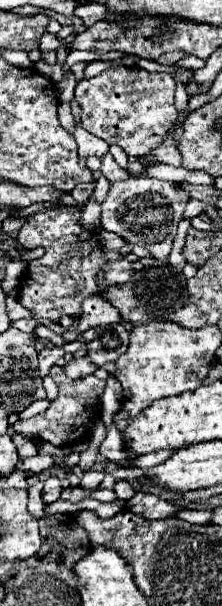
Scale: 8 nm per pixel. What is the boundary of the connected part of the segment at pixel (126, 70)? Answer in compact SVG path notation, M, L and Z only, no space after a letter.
M111 66L95 78L79 80L75 100L81 106L83 128L109 144L121 146L127 156L141 158L165 142L177 124L173 106L177 82L165 72L147 72L135 66Z

